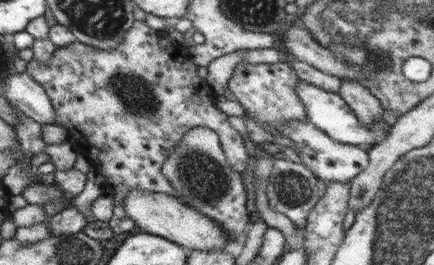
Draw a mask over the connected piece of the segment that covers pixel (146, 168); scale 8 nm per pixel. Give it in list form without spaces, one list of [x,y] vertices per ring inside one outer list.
[[[145,20],[133,22],[117,48],[101,50],[75,41],[67,46],[57,47],[51,62],[47,64],[37,62],[35,58],[28,62],[27,74],[39,82],[53,104],[56,116],[54,124],[67,129],[67,142],[76,154],[87,157],[98,167],[107,182],[111,182],[115,208],[108,223],[115,234],[129,232],[137,226],[123,209],[123,200],[127,198],[129,190],[163,192],[172,197],[179,197],[179,191],[163,175],[161,166],[167,160],[167,152],[173,150],[173,146],[179,144],[179,140],[196,127],[211,128],[218,134],[221,150],[225,152],[227,162],[235,172],[243,174],[249,168],[249,154],[242,135],[231,127],[228,116],[215,105],[215,90],[206,79],[199,76],[197,68],[191,61],[187,46],[169,39],[165,30],[149,27]]]

